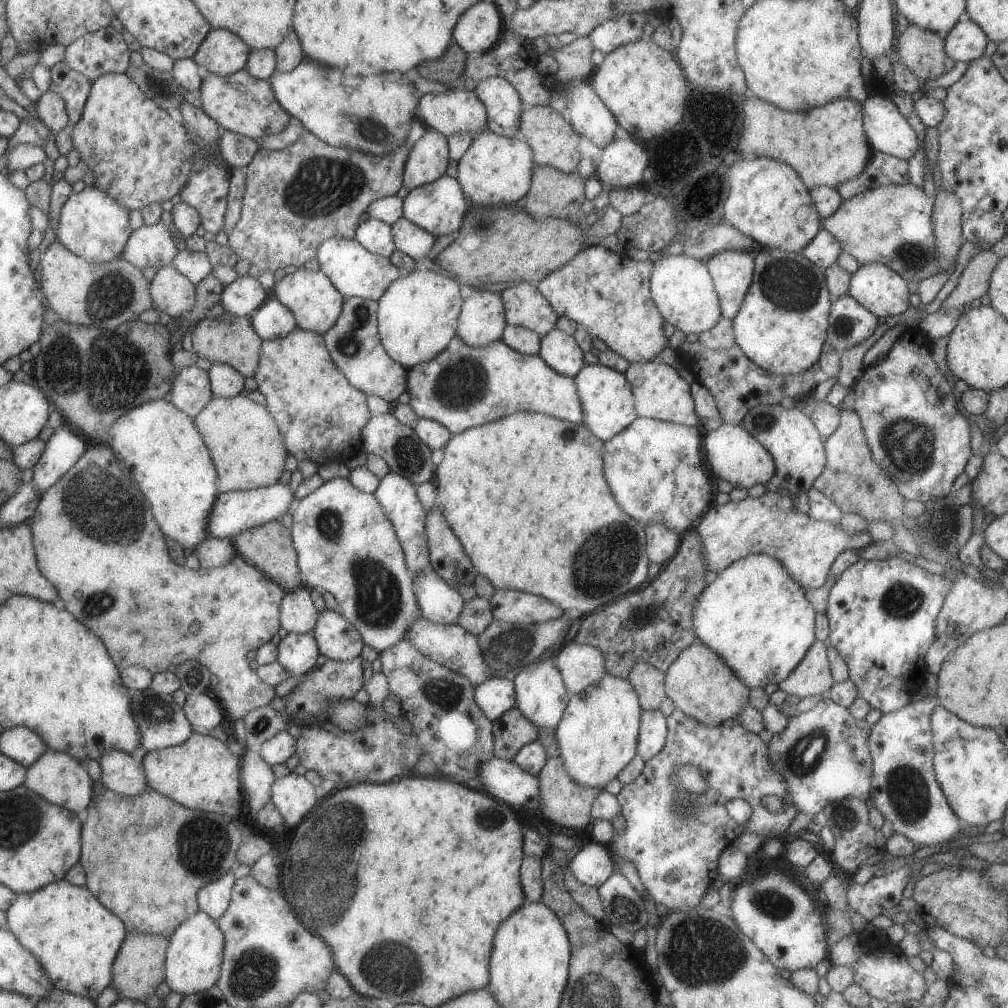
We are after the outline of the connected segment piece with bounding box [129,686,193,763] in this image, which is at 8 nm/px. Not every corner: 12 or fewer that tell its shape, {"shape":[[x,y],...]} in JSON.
{"shape":[[129,693],[142,735],[131,754],[182,744],[193,733],[172,695]]}

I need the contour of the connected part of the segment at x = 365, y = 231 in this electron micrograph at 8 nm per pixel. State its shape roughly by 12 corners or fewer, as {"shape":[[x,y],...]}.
{"shape":[[370,218],[355,239],[370,252],[390,258],[397,249],[392,225]]}

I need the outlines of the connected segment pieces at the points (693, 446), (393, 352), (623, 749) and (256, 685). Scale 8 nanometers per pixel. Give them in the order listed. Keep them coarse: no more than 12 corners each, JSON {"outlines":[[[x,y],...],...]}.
{"outlines":[[[638,417],[604,443],[616,502],[681,537],[712,502],[703,426]],[[433,266],[378,301],[379,335],[407,369],[457,336],[460,282]],[[607,672],[555,731],[576,784],[602,792],[637,754],[642,711]],[[98,442],[39,498],[40,572],[120,671],[198,661],[234,720],[286,594],[172,561]]]}

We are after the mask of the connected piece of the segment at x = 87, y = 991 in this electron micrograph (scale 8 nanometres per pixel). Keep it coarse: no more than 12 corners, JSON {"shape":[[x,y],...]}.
{"shape":[[64,878],[15,893],[9,929],[56,989],[111,986],[122,920]]}

